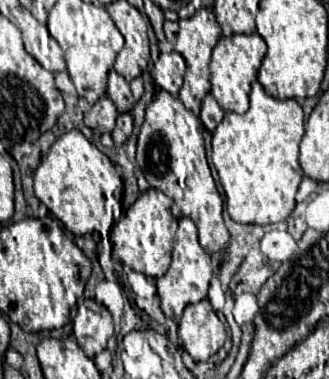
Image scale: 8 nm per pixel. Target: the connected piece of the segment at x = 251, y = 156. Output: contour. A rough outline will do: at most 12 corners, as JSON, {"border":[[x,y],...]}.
{"border":[[251,84],[212,162],[229,216],[283,222],[303,180],[303,108]]}

